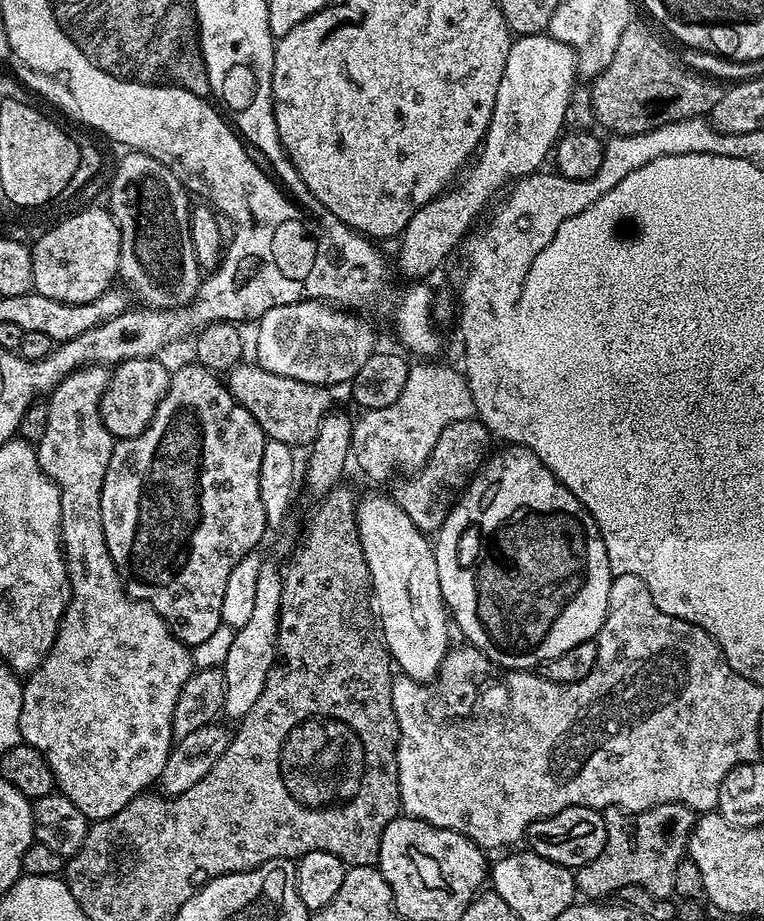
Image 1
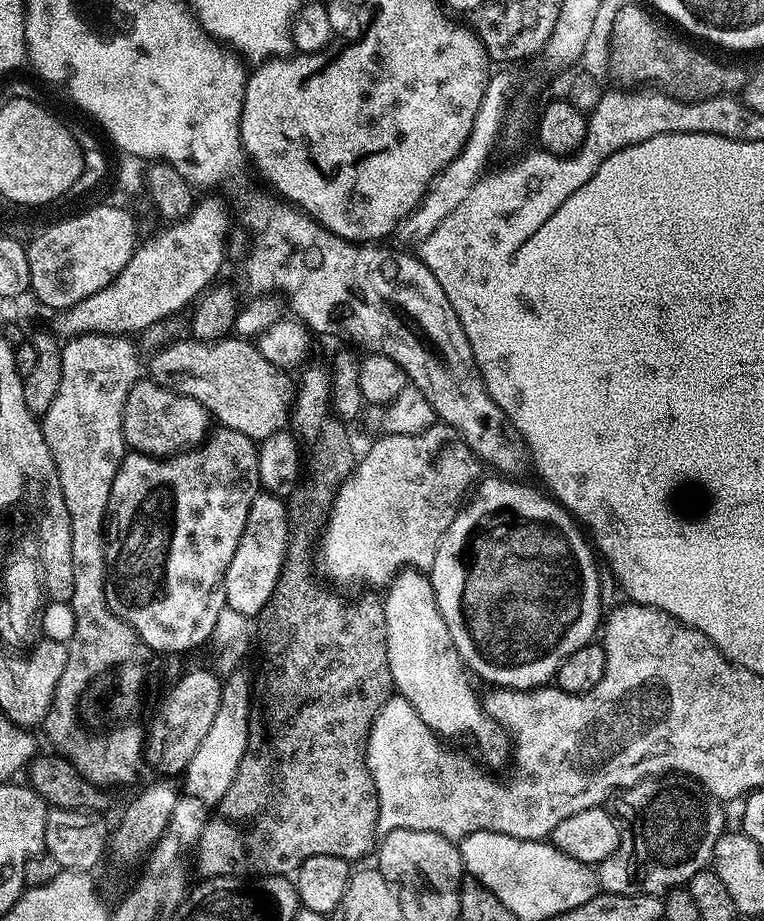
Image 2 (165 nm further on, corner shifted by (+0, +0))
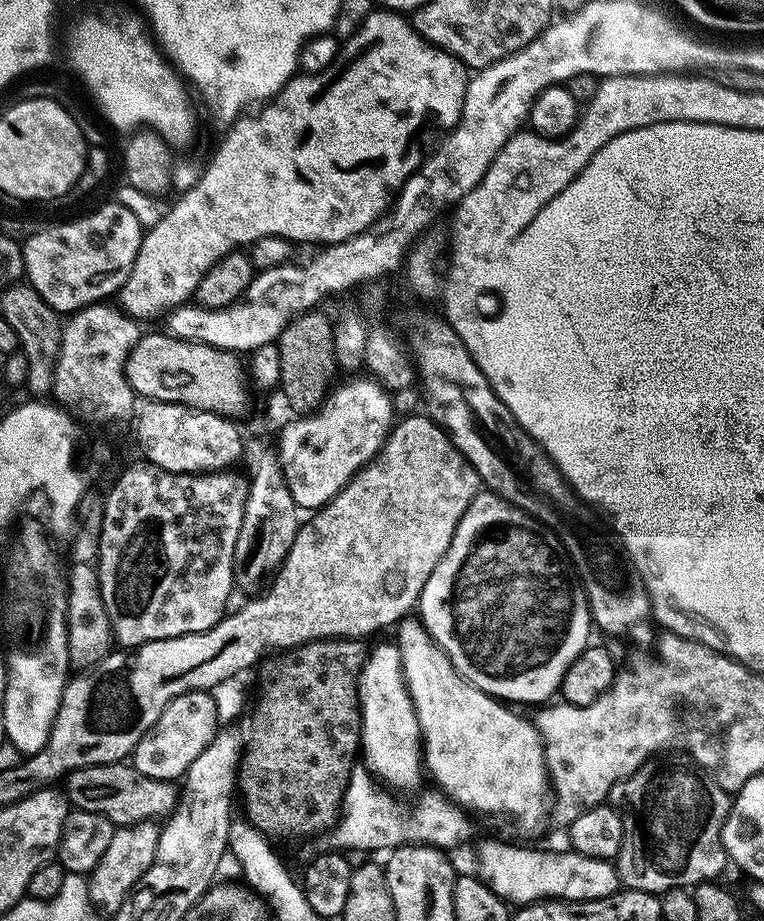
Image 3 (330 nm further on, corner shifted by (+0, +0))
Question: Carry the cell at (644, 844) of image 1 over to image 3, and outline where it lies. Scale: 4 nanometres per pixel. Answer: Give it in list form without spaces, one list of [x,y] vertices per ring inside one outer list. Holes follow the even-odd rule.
[[[664,750],[659,754],[652,755],[648,760],[642,762],[642,766],[638,766],[638,770],[634,770],[626,779],[618,781],[612,787],[608,800],[614,805],[616,811],[624,817],[624,837],[622,838],[619,857],[615,861],[616,871],[620,874],[620,882],[623,887],[633,888],[634,890],[646,890],[647,892],[655,892],[657,894],[671,888],[691,889],[704,881],[715,881],[717,879],[716,875],[724,867],[729,867],[730,861],[724,849],[724,844],[720,841],[720,835],[724,829],[728,812],[732,809],[732,800],[729,793],[725,792],[722,786],[718,786],[716,779],[687,752],[683,750]]]

